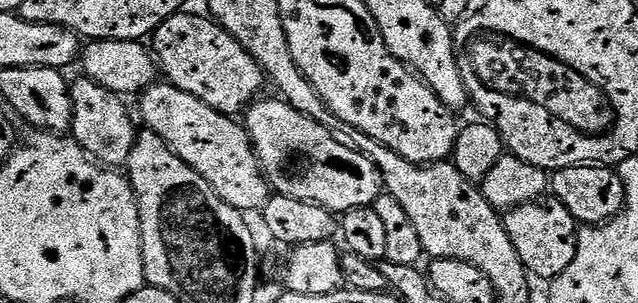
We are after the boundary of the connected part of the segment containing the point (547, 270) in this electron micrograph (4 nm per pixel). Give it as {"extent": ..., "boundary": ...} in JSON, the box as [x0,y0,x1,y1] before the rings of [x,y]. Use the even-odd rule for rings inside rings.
{"extent":[503,202,578,282],"boundary":[[[537,202],[523,204],[517,208],[507,209],[503,213],[504,229],[510,234],[510,242],[514,242],[514,250],[518,250],[518,258],[522,258],[525,268],[533,277],[536,276],[543,282],[550,282],[570,262],[574,262],[576,253],[576,233],[578,222],[559,202],[552,202],[547,208],[547,203]]]}

